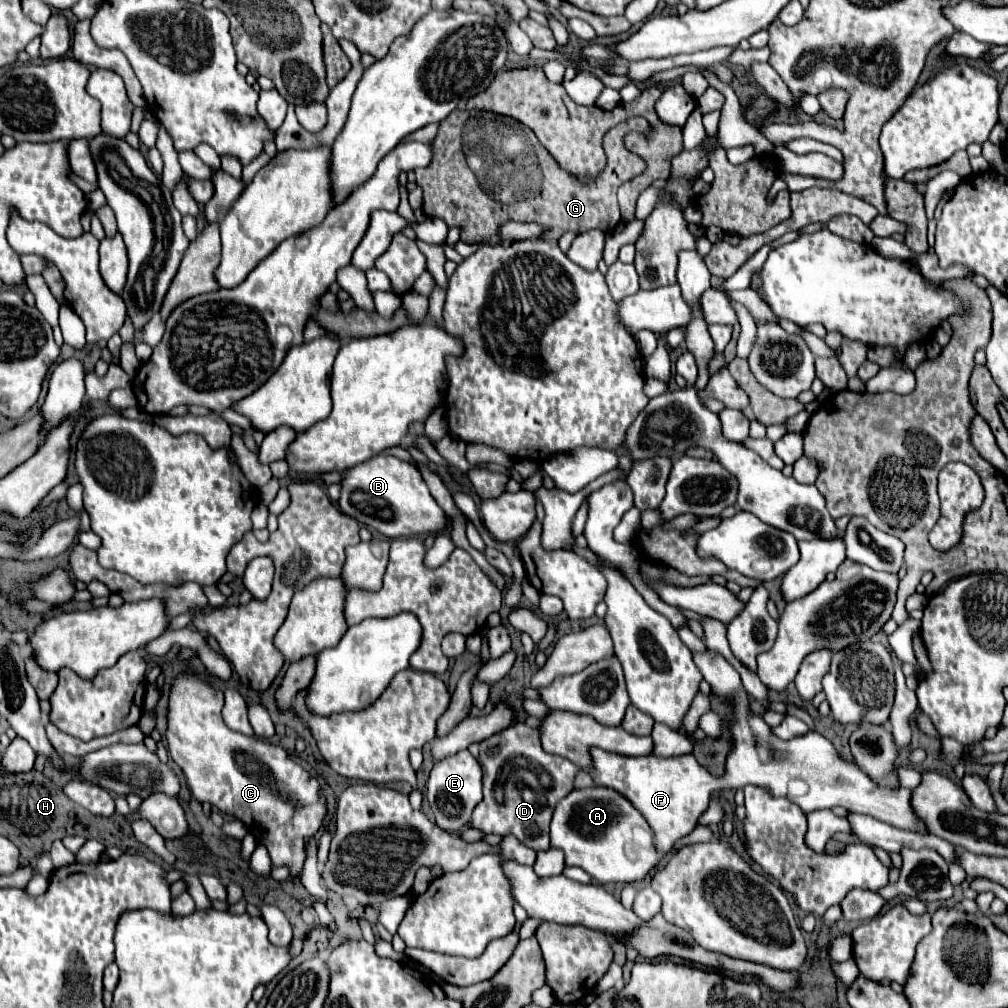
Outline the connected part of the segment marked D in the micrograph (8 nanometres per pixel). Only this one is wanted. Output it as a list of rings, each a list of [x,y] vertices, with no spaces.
[[[522,722],[502,730],[498,736],[492,736],[490,744],[472,744],[468,750],[484,770],[484,800],[476,806],[470,826],[486,834],[514,834],[534,850],[548,850],[548,822],[552,818],[552,810],[556,802],[574,788],[572,784],[578,766],[562,756],[544,752],[538,730],[528,728]]]

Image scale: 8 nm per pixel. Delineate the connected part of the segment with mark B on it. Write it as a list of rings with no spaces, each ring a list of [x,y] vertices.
[[[378,454],[358,468],[344,470],[338,506],[344,514],[356,518],[360,524],[370,526],[388,538],[440,532],[446,526],[446,514],[430,496],[420,470],[388,454]]]

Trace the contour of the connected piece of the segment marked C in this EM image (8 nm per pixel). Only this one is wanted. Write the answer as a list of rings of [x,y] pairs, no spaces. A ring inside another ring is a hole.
[[[178,674],[170,684],[168,694],[168,728],[166,728],[166,744],[170,758],[182,768],[186,782],[196,800],[208,802],[220,812],[230,814],[242,822],[246,822],[252,836],[258,844],[266,844],[274,866],[290,866],[290,876],[298,876],[304,864],[304,838],[314,836],[322,824],[326,802],[320,794],[320,784],[314,776],[310,776],[300,764],[296,764],[288,752],[270,742],[248,738],[240,732],[230,730],[222,720],[224,692],[208,684],[206,680],[192,674]]]

